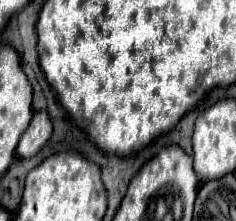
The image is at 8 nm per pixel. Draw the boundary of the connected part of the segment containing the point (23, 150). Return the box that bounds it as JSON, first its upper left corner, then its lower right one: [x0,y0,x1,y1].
[16,111,52,157]

